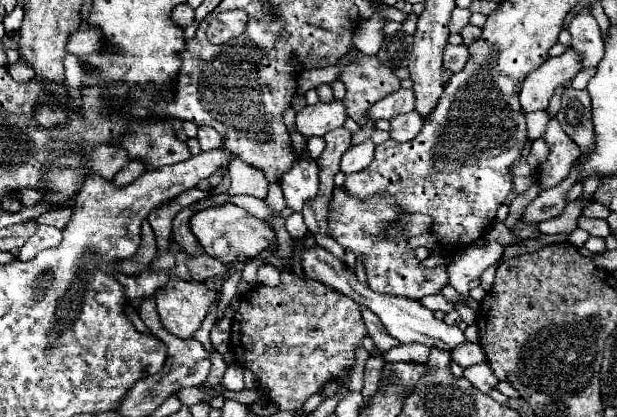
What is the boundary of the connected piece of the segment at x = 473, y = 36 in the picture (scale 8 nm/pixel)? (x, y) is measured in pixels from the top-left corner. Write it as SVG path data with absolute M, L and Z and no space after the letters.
M468 24L460 34L462 34L462 38L464 38L464 44L470 46L474 40L478 40L478 38L482 36L482 28L478 28L478 26L474 26L474 24Z

